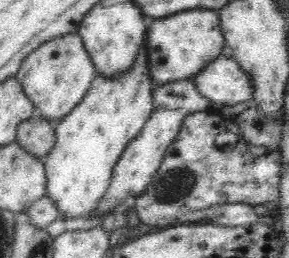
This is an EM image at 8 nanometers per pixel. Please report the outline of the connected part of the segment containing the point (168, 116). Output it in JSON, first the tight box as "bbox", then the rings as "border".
{"bbox":[92,80,213,216],"border":[[[177,80],[167,84],[157,86],[151,92],[153,112],[147,118],[147,122],[139,131],[139,134],[131,140],[125,147],[123,154],[119,157],[113,167],[113,174],[109,188],[99,201],[97,208],[92,212],[92,216],[105,214],[113,210],[118,204],[123,204],[129,196],[136,196],[147,188],[153,180],[154,174],[170,148],[172,142],[178,138],[179,131],[183,126],[183,121],[194,112],[213,110],[213,102],[205,98],[196,87],[194,80]]]}

